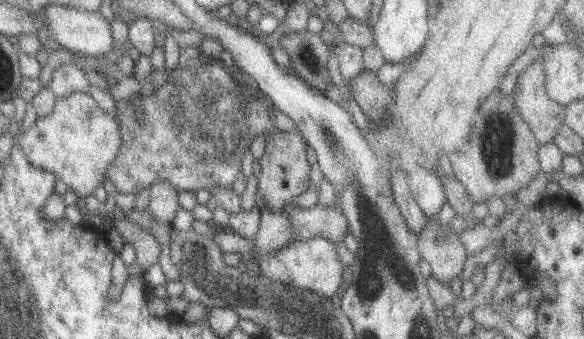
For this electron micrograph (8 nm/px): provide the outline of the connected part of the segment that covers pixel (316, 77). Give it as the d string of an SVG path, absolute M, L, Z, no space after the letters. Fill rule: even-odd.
M306 29L281 35L278 39L278 48L289 57L289 71L322 93L332 84L326 69L330 46L322 42L320 35Z

